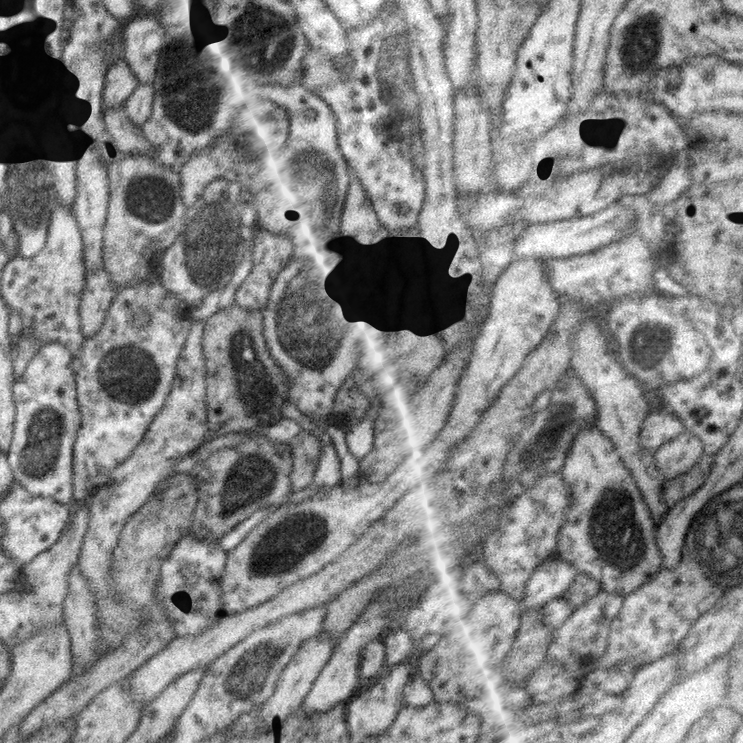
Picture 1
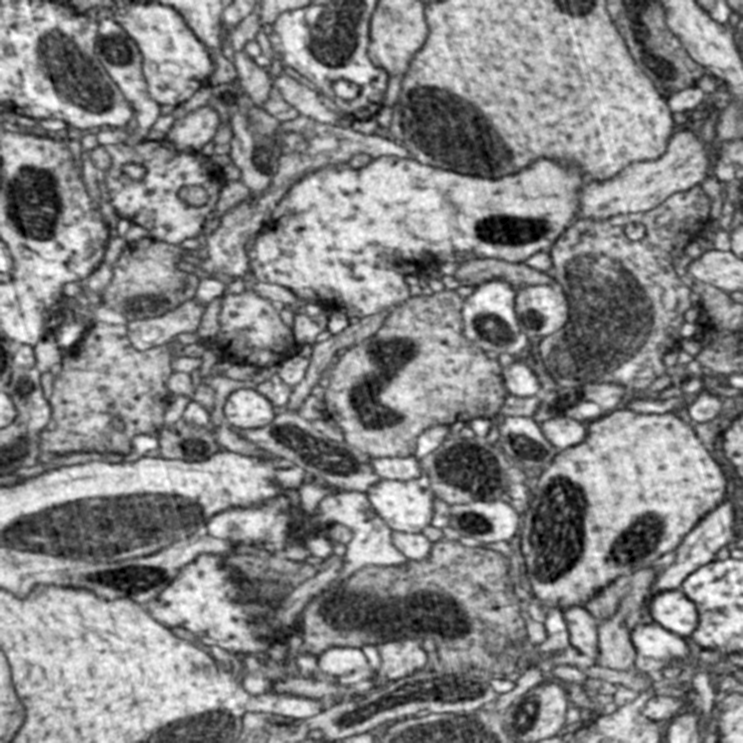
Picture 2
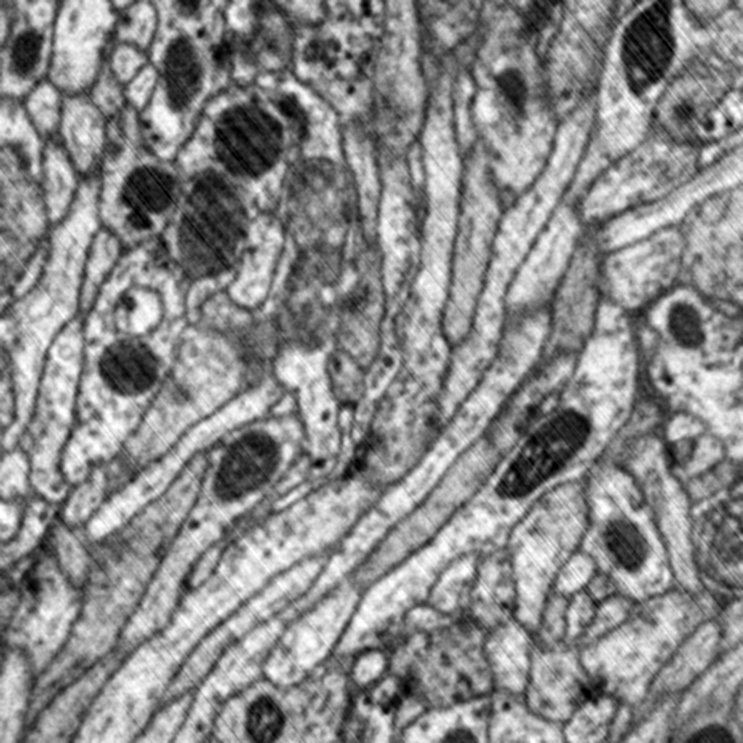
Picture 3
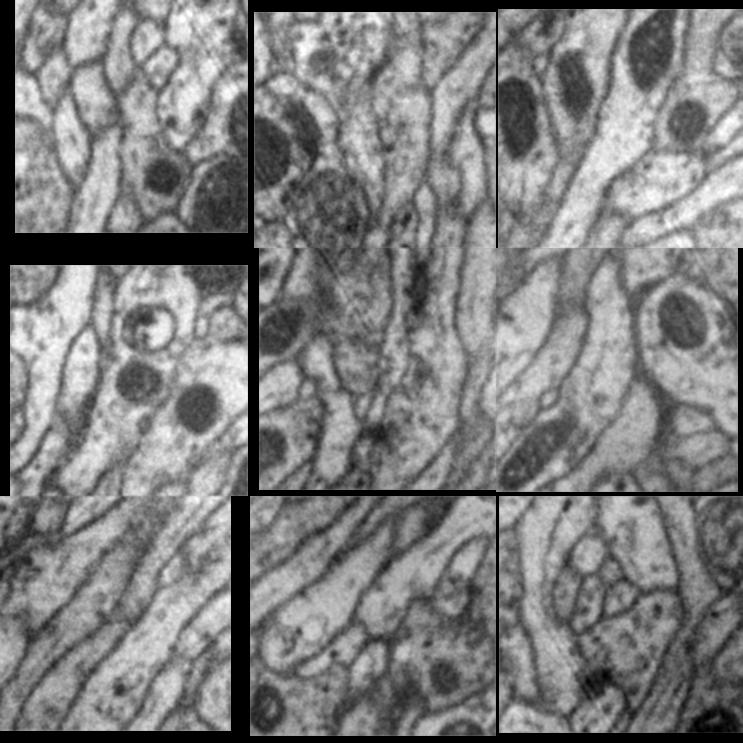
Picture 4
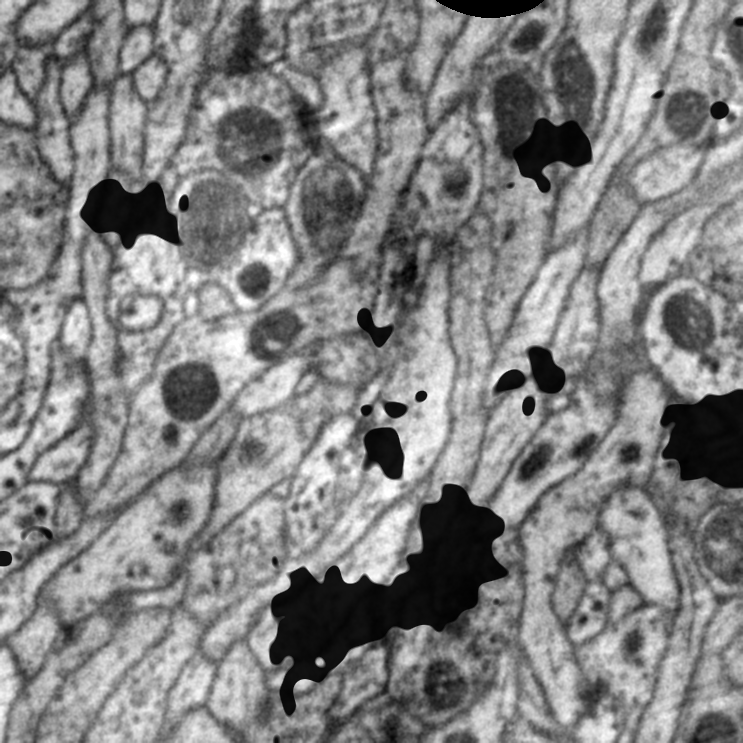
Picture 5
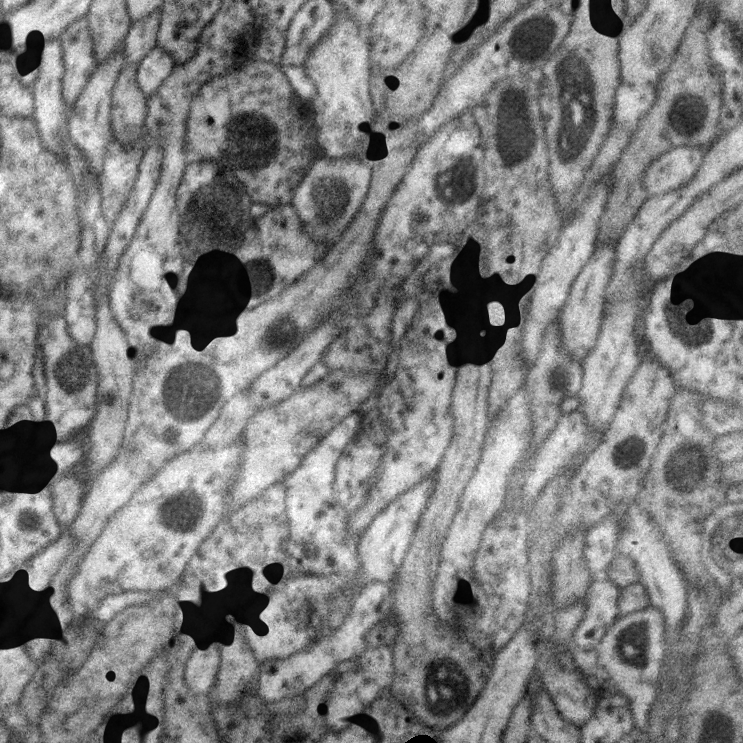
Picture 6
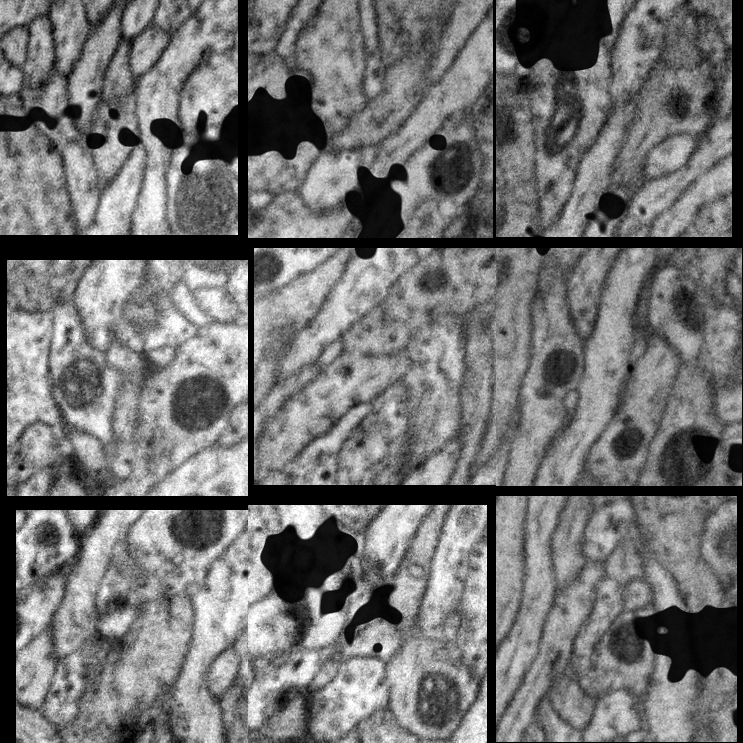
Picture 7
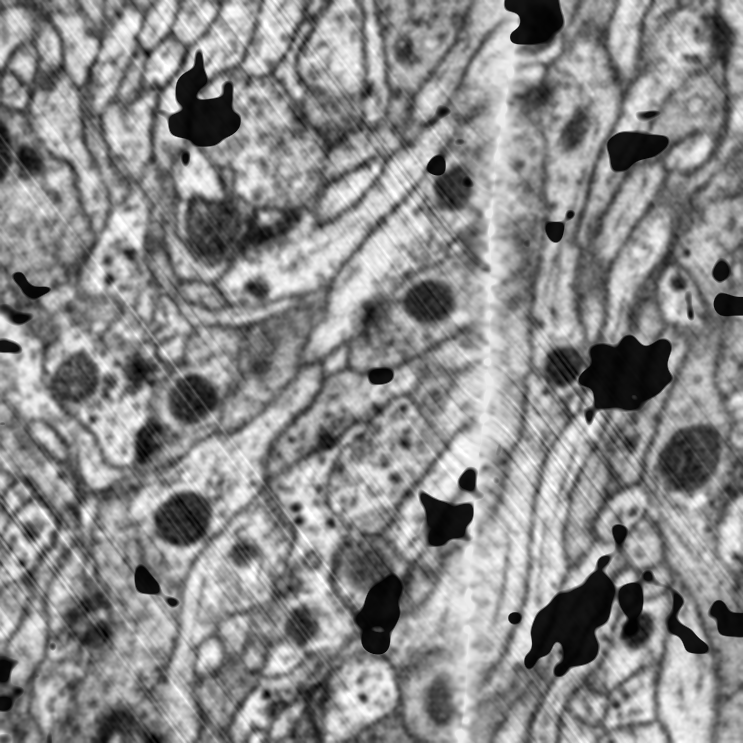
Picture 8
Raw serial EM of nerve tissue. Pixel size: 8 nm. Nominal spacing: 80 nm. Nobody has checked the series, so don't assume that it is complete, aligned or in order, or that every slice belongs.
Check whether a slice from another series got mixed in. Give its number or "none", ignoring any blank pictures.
2

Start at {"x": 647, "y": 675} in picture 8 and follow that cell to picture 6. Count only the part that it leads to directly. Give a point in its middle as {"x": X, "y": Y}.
{"x": 613, "y": 719}

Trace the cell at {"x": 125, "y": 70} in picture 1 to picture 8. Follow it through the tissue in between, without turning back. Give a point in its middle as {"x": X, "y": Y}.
{"x": 160, "y": 18}

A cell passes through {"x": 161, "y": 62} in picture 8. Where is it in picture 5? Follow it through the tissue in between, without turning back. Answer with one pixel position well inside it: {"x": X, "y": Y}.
{"x": 150, "y": 78}

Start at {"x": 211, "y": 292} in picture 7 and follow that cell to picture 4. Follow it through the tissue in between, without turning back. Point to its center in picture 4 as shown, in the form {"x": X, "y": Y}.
{"x": 225, "y": 324}

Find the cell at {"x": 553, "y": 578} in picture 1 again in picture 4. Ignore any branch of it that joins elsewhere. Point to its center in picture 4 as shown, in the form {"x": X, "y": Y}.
{"x": 589, "y": 554}

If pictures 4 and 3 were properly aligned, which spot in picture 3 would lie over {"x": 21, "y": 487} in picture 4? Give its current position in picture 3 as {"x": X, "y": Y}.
{"x": 11, "y": 471}

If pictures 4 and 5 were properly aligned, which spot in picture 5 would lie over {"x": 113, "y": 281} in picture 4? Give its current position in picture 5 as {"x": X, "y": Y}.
{"x": 103, "y": 265}

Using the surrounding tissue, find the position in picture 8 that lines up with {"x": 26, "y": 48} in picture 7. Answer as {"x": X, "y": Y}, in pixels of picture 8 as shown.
{"x": 35, "y": 71}

